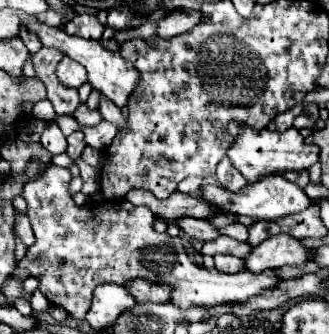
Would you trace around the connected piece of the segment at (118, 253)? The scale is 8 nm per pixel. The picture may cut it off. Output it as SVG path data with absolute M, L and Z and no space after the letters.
M54 164L48 166L48 170L36 178L34 182L28 182L24 186L24 200L28 202L28 220L32 224L36 242L28 248L26 258L18 264L20 268L26 268L34 278L40 280L40 292L50 300L50 304L58 304L68 310L74 318L84 318L84 314L90 308L90 298L92 292L98 284L124 284L132 278L150 278L150 280L166 280L174 284L172 292L172 302L182 308L202 308L204 316L210 306L220 306L220 304L232 304L232 302L244 302L250 296L256 296L264 290L274 288L280 280L272 270L262 272L262 274L252 274L248 270L238 272L238 274L226 274L218 272L216 268L206 270L204 266L196 266L190 262L188 254L184 252L184 244L180 238L170 238L168 234L158 234L154 232L154 214L146 206L132 206L128 200L104 200L104 202L94 202L86 206L76 206L72 202L72 196L68 192L72 176L68 168L58 168Z

